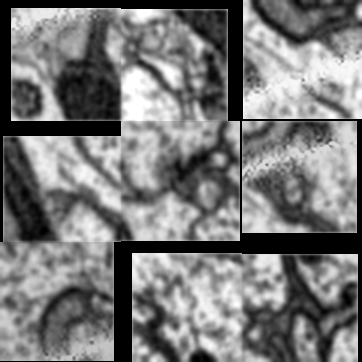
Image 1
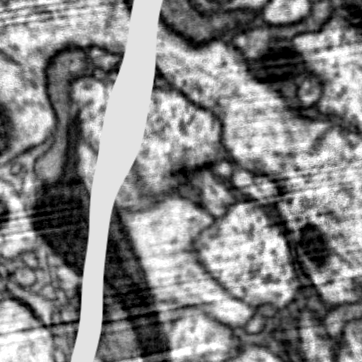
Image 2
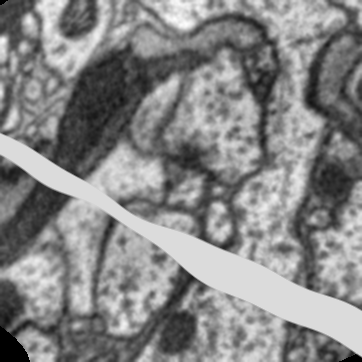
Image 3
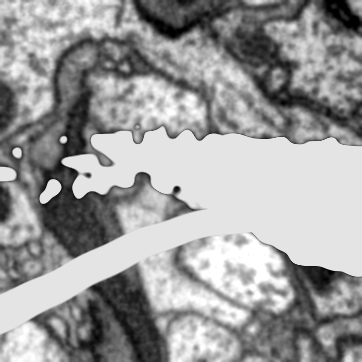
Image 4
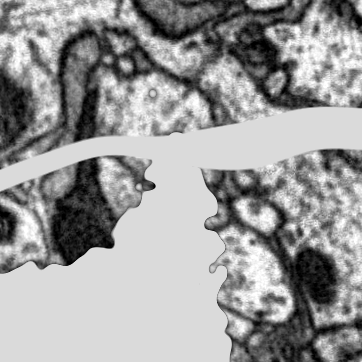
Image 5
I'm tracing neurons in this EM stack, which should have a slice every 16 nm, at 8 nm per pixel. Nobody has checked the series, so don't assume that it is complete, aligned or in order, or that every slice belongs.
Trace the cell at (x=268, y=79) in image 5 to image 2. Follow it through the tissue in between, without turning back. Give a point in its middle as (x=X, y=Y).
(x=309, y=94)

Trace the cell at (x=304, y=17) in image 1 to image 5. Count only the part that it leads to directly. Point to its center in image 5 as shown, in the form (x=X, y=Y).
(x=170, y=18)

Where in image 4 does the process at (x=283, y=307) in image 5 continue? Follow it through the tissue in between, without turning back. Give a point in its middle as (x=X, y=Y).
(x=236, y=256)

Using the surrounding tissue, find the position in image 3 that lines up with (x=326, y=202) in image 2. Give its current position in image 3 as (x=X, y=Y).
(x=220, y=324)

